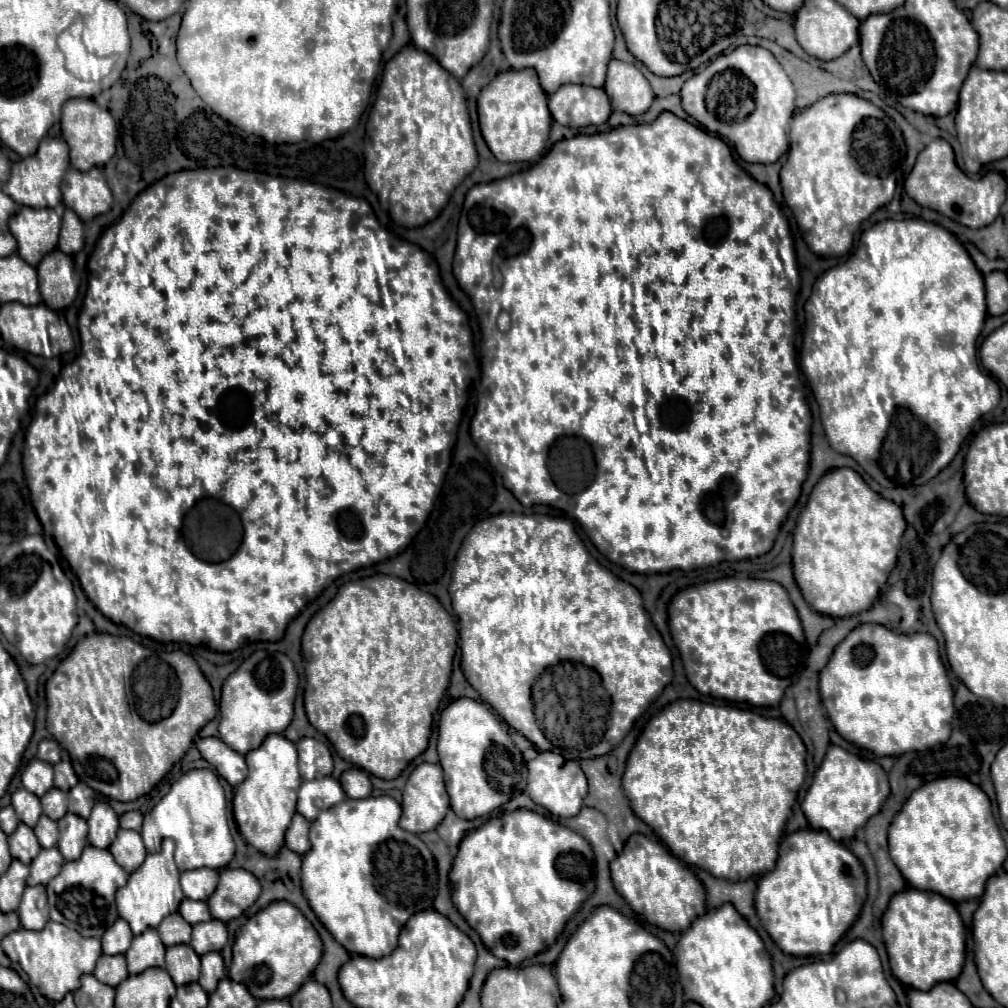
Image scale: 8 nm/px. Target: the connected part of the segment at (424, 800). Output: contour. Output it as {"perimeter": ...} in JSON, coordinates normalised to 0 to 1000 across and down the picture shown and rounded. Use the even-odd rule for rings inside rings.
{"perimeter":[[[425,756],[415,758],[409,764],[409,768],[407,768],[407,772],[405,772],[405,776],[403,776],[401,784],[399,784],[399,792],[401,794],[399,794],[397,819],[401,823],[409,825],[409,827],[431,823],[438,815],[442,804],[446,802],[446,794],[444,794],[442,782],[440,782],[440,770],[438,770],[437,758],[425,758]]]}

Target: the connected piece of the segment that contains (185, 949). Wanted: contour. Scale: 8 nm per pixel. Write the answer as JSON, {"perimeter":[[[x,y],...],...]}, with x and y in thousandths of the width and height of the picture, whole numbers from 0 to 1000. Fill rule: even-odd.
{"perimeter":[[[187,937],[167,938],[165,940],[165,962],[175,974],[175,978],[194,974],[198,968],[198,948]]]}

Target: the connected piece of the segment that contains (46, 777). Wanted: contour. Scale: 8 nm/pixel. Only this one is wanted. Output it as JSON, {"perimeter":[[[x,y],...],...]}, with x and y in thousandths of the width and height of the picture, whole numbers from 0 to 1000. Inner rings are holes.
{"perimeter":[[[30,754],[28,760],[22,766],[22,778],[26,784],[32,784],[36,790],[44,790],[54,778],[52,778],[52,758],[44,754]]]}

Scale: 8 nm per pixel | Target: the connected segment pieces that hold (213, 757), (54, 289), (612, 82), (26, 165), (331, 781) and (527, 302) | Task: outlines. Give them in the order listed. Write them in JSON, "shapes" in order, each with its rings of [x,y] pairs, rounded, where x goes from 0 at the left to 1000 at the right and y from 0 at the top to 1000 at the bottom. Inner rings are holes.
{"shapes":[[[[196,732],[194,740],[202,754],[206,754],[220,772],[226,774],[228,780],[238,778],[246,770],[244,754],[240,748],[234,748],[228,740],[224,740],[218,732]]],[[[56,246],[52,248],[52,252],[46,252],[42,256],[36,268],[38,268],[38,282],[44,302],[52,308],[62,308],[69,304],[77,290],[71,254]]],[[[609,58],[603,63],[599,89],[609,109],[627,115],[639,113],[649,99],[649,91],[639,73],[629,63],[621,63]]],[[[46,135],[40,141],[40,147],[36,153],[22,157],[12,163],[12,175],[4,183],[4,190],[16,198],[22,204],[32,204],[32,206],[54,206],[62,197],[60,185],[63,171],[67,167],[67,143],[62,137],[50,137]]],[[[323,770],[317,774],[302,774],[296,784],[296,806],[310,815],[317,804],[331,800],[341,792],[343,788],[337,776],[329,770]]],[[[657,111],[645,123],[613,125],[613,127],[603,129],[603,131],[573,133],[569,137],[560,137],[560,139],[552,141],[548,145],[548,149],[534,163],[526,165],[524,169],[518,169],[514,173],[508,173],[508,175],[502,175],[502,177],[496,177],[496,179],[490,179],[490,181],[484,181],[484,183],[472,183],[470,187],[464,188],[462,198],[460,198],[460,206],[458,206],[458,212],[456,212],[456,220],[454,220],[454,244],[452,244],[452,252],[450,252],[450,274],[452,274],[454,282],[456,282],[456,286],[466,294],[466,298],[470,302],[470,308],[472,308],[472,312],[476,315],[476,323],[480,325],[478,327],[478,344],[476,349],[478,369],[474,381],[475,385],[472,385],[472,411],[470,411],[470,417],[467,419],[467,433],[470,440],[476,446],[480,444],[480,450],[484,452],[485,460],[489,465],[494,466],[496,472],[500,474],[500,482],[510,490],[510,494],[516,500],[520,500],[520,502],[544,500],[544,502],[558,504],[560,508],[563,508],[567,514],[571,514],[577,520],[581,530],[585,530],[583,534],[587,536],[587,540],[603,556],[607,556],[609,560],[615,560],[615,562],[619,562],[619,563],[623,563],[627,567],[635,567],[635,569],[665,567],[665,565],[671,565],[671,563],[673,565],[687,565],[687,563],[696,563],[696,562],[708,562],[708,560],[712,560],[716,556],[726,556],[728,558],[728,556],[738,556],[738,554],[750,554],[750,552],[760,550],[766,544],[776,516],[780,514],[780,510],[784,508],[784,504],[788,502],[788,498],[794,492],[794,484],[796,484],[796,478],[800,476],[800,468],[802,468],[804,455],[804,421],[806,414],[802,403],[800,403],[800,397],[798,397],[798,379],[792,373],[794,366],[792,361],[790,361],[790,349],[788,349],[788,341],[786,341],[788,339],[788,299],[793,290],[792,286],[794,286],[794,274],[787,238],[780,215],[768,198],[766,190],[758,183],[752,183],[744,173],[740,173],[728,161],[726,151],[724,151],[724,147],[722,147],[722,143],[718,139],[714,139],[712,135],[706,135],[706,133],[702,133],[702,131],[683,123],[681,119],[669,115],[667,111]],[[504,240],[528,240],[528,244],[524,244],[524,252],[492,252],[492,244],[504,244]],[[492,256],[494,256],[494,268],[498,272],[498,284],[496,286],[490,284]],[[490,306],[502,306],[506,310],[508,323],[506,323],[504,329],[496,329],[492,325]]]]}

